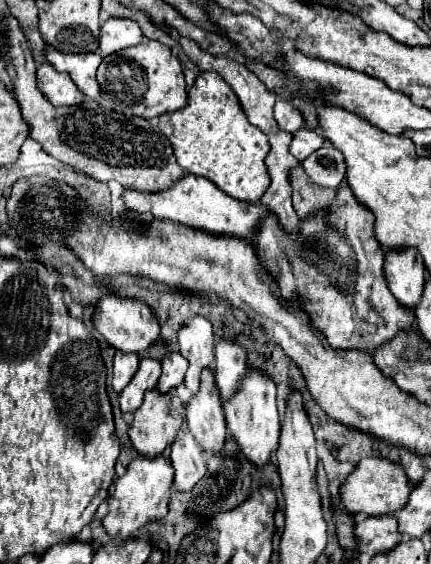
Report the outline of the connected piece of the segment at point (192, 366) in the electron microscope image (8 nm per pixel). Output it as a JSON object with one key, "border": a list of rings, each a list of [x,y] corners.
{"border":[[[203,316],[189,318],[177,332],[179,352],[187,358],[189,368],[185,374],[185,386],[195,394],[199,390],[199,374],[203,368],[213,364],[215,356],[215,334],[211,324]]]}

